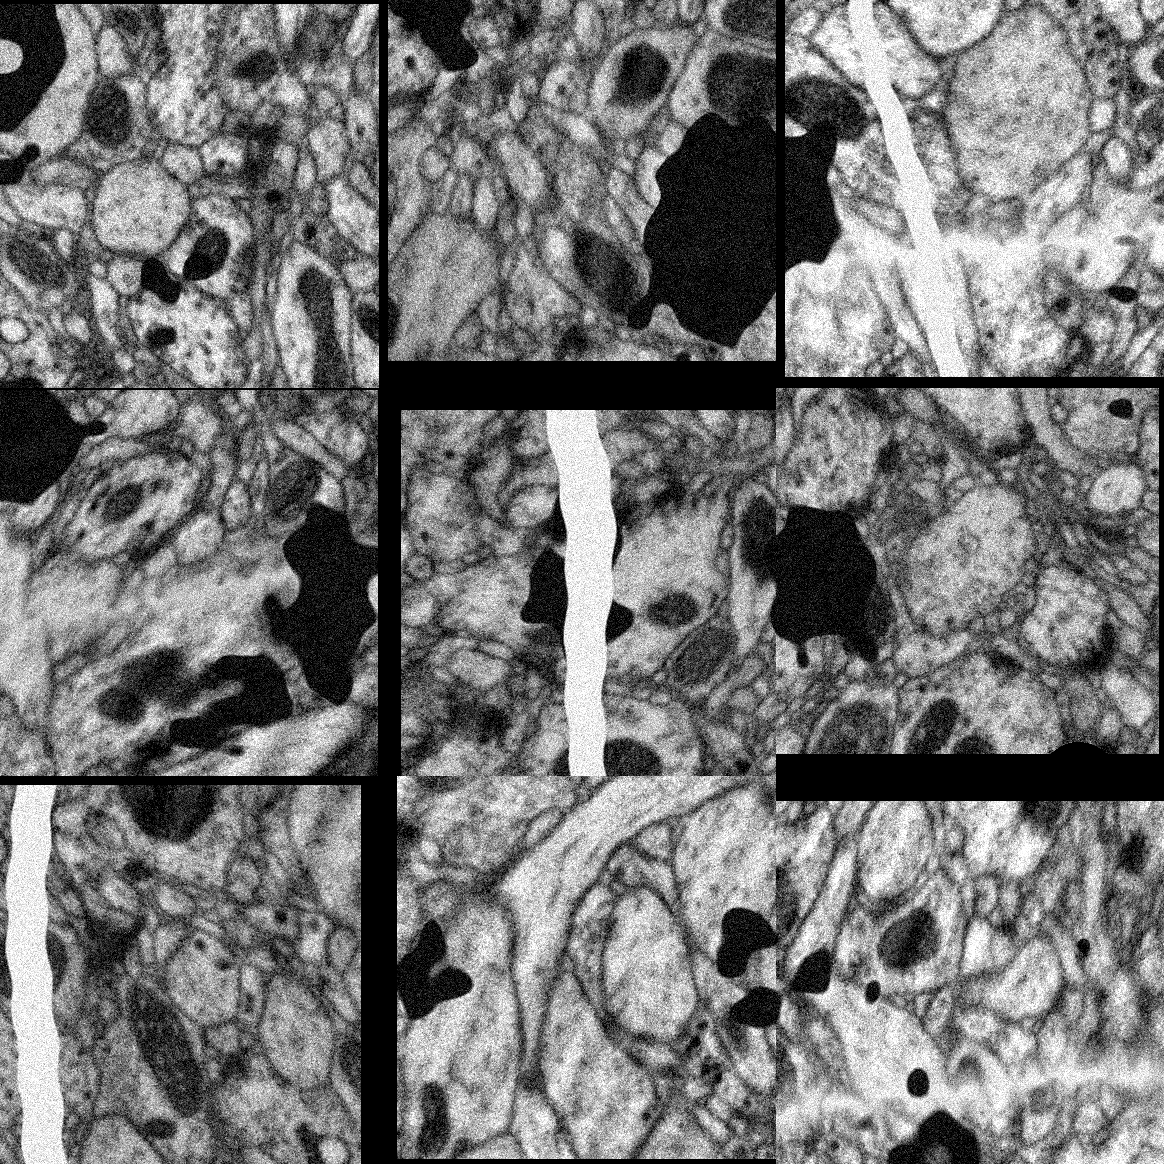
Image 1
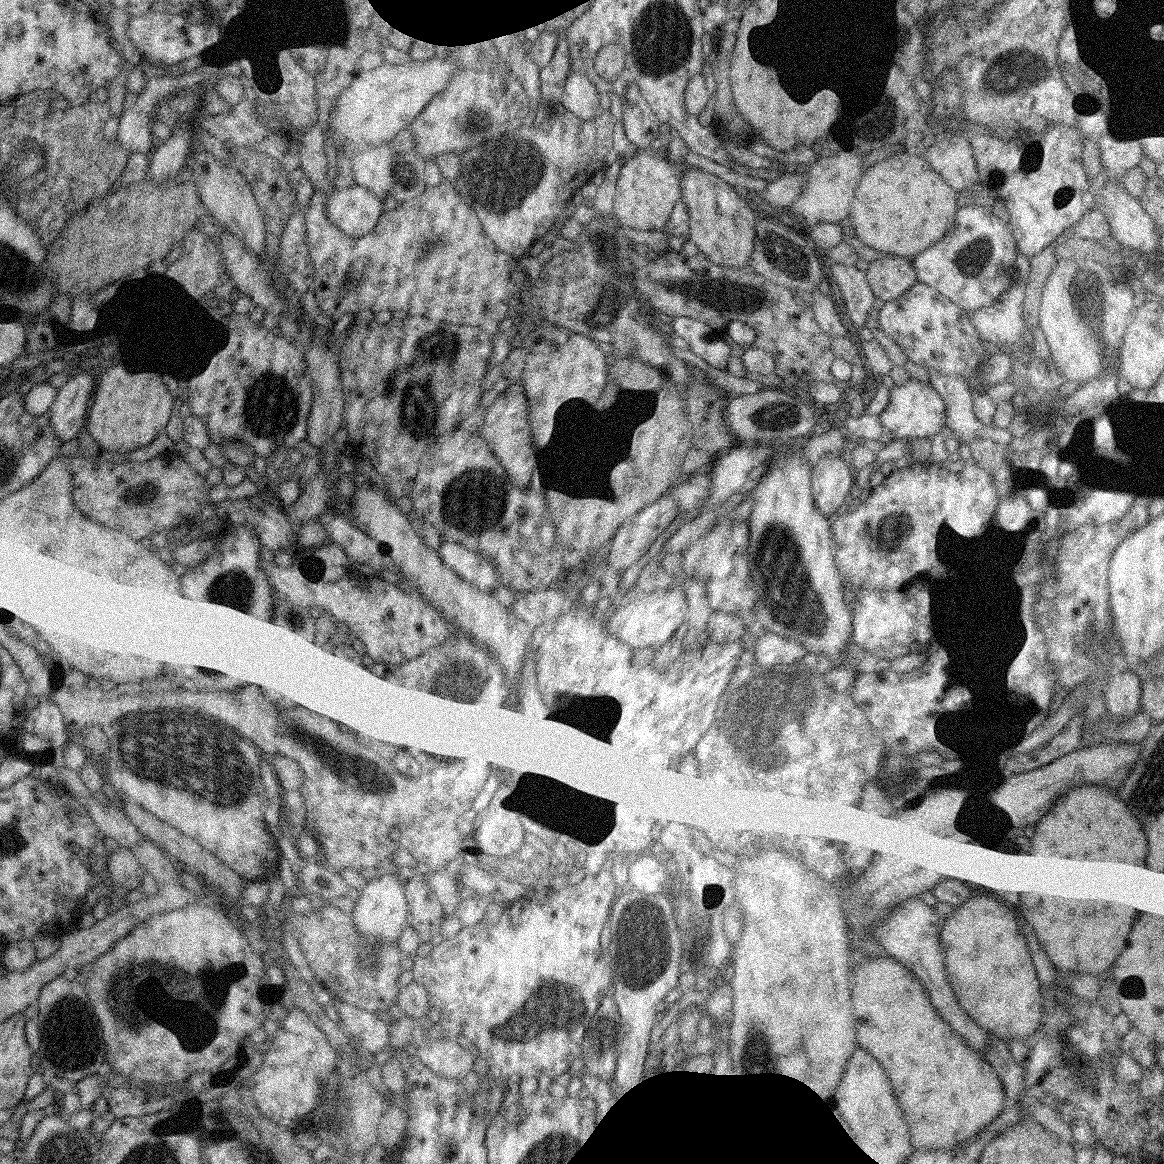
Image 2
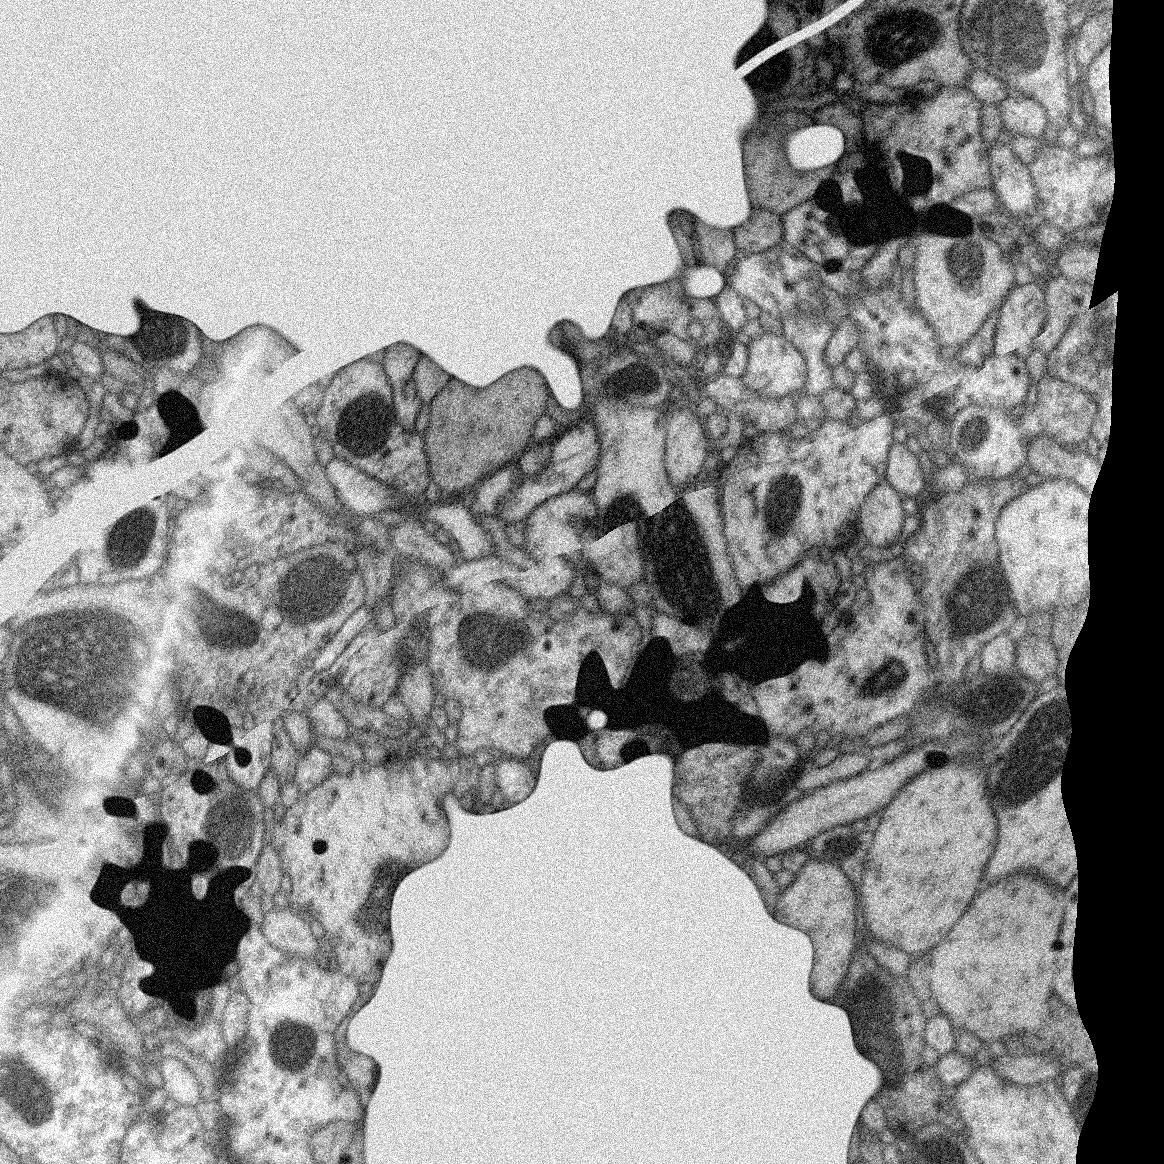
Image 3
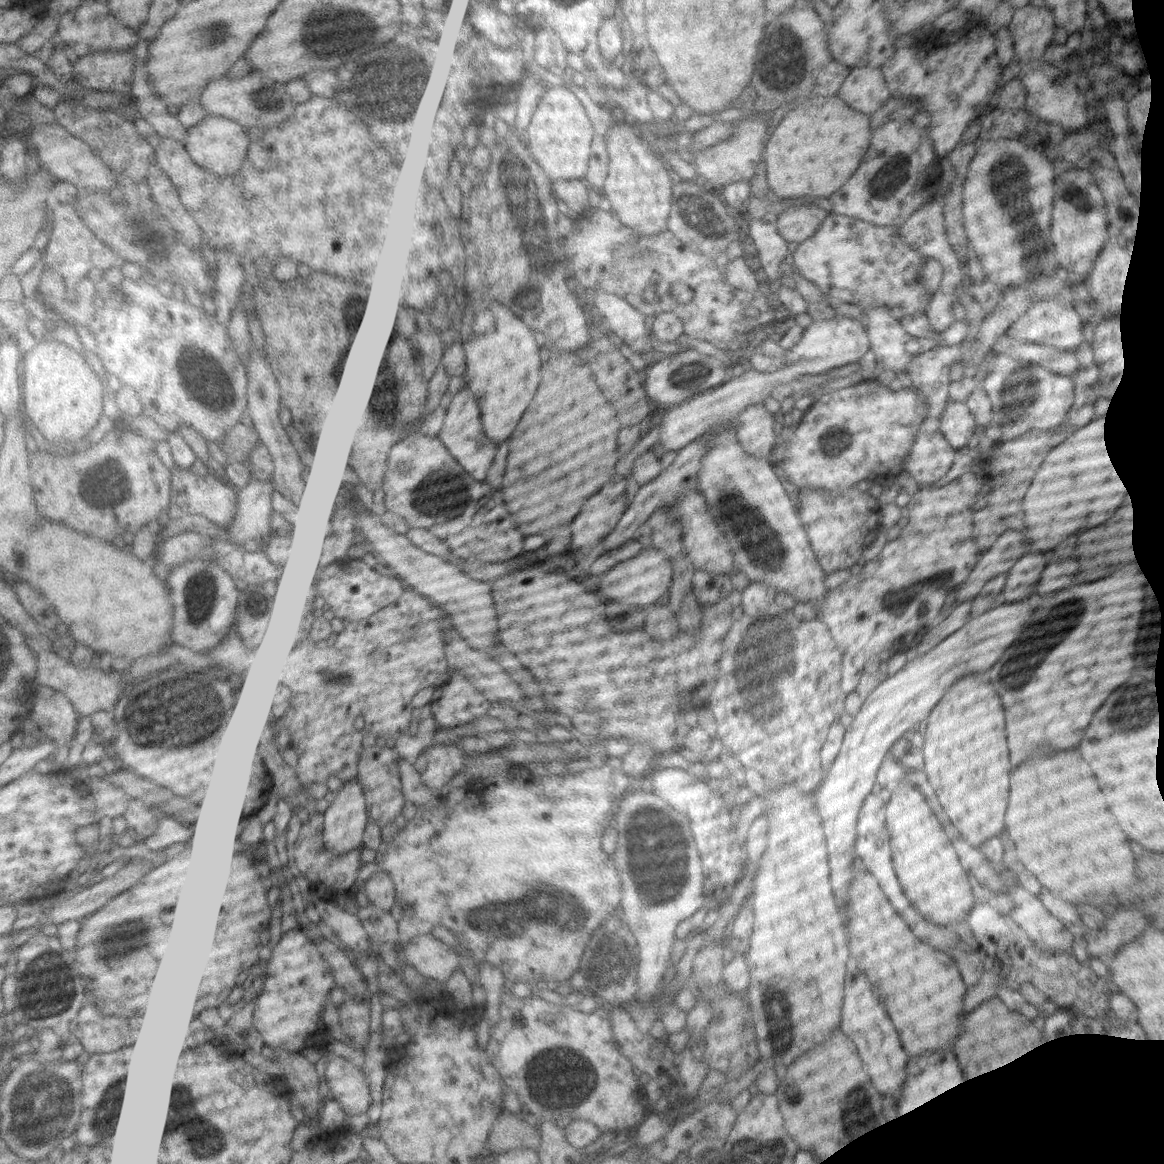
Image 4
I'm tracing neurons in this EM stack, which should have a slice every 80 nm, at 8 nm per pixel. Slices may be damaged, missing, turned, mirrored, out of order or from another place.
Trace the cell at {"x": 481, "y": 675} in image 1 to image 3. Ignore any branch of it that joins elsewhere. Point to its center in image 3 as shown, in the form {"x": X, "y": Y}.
{"x": 284, "y": 930}

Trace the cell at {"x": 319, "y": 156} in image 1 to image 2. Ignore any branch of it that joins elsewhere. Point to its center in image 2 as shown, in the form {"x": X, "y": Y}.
{"x": 1119, "y": 153}

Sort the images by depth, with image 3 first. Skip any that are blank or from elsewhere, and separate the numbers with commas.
3, 2, 4, 1

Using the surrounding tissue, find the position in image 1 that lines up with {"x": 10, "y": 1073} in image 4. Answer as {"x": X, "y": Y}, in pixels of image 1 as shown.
{"x": 826, "y": 710}

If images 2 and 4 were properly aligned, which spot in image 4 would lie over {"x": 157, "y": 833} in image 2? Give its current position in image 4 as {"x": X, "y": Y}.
{"x": 150, "y": 798}

